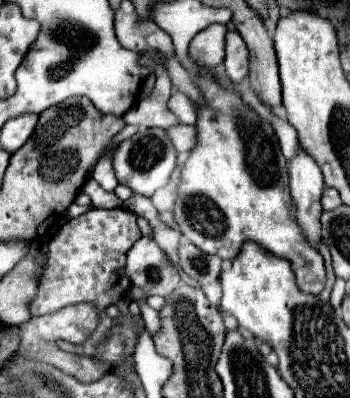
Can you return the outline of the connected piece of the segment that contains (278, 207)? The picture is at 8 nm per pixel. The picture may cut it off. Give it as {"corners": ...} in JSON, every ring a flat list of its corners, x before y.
{"corners":[[203,70,199,88,207,98,207,108,199,108,199,148,191,150,177,186,175,220,179,230,203,252,223,260,233,260,241,246,251,240,267,252,287,258,297,286,317,296,325,288,323,256,303,236,295,218,295,204,287,188,287,160,281,154,275,130,235,92,215,84,209,70]]}

